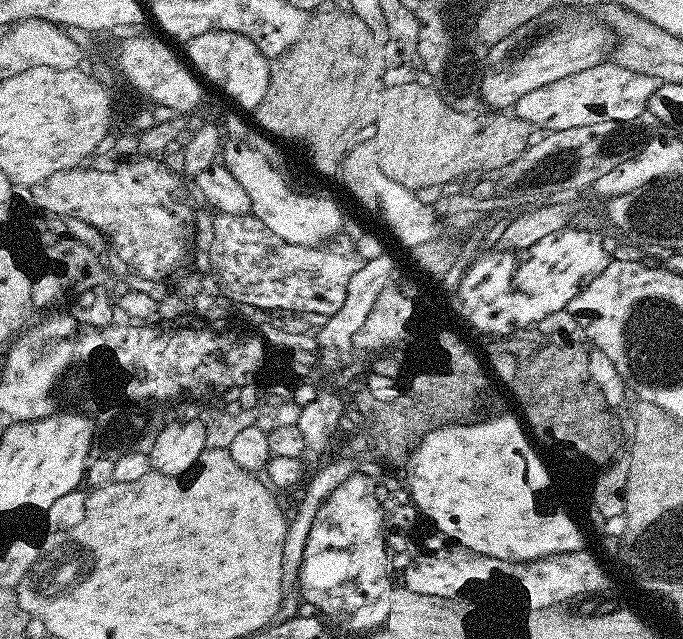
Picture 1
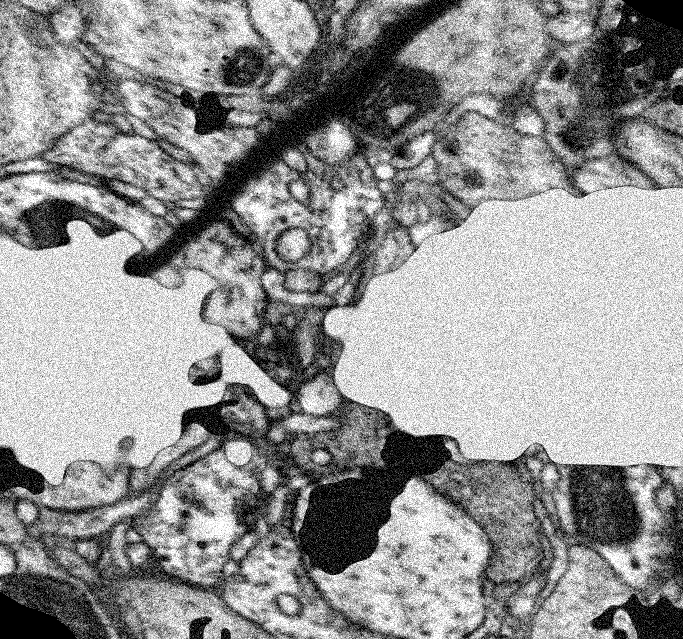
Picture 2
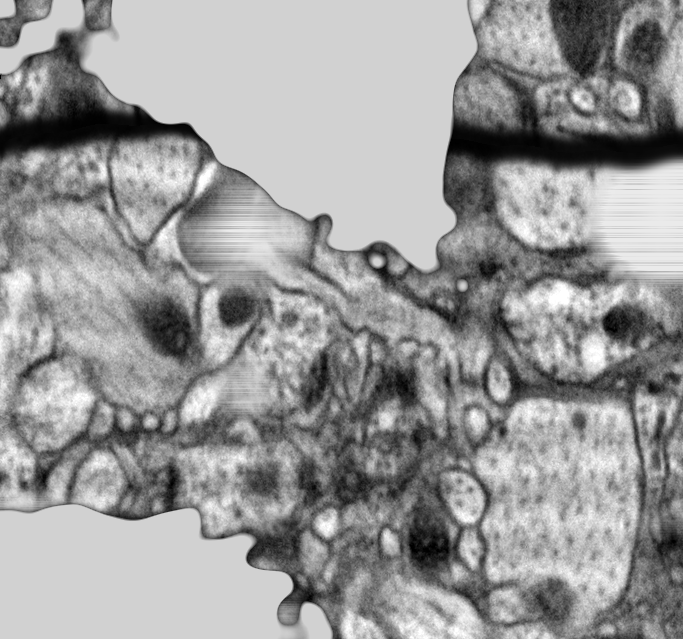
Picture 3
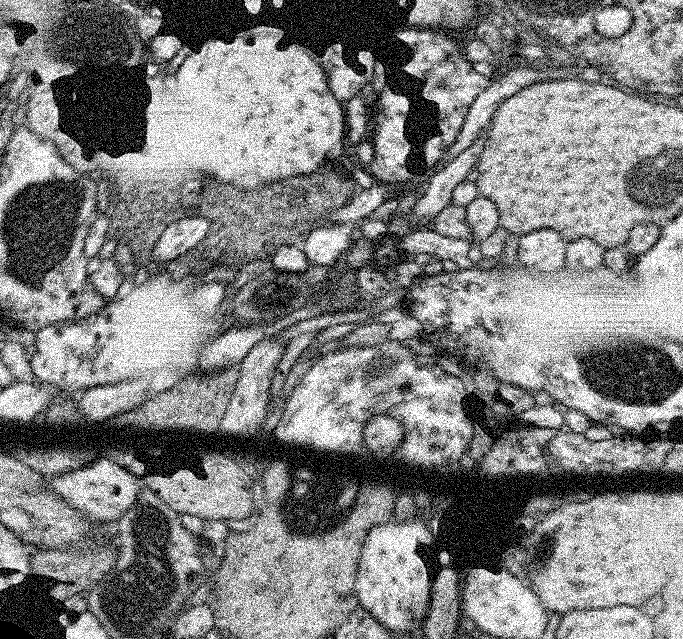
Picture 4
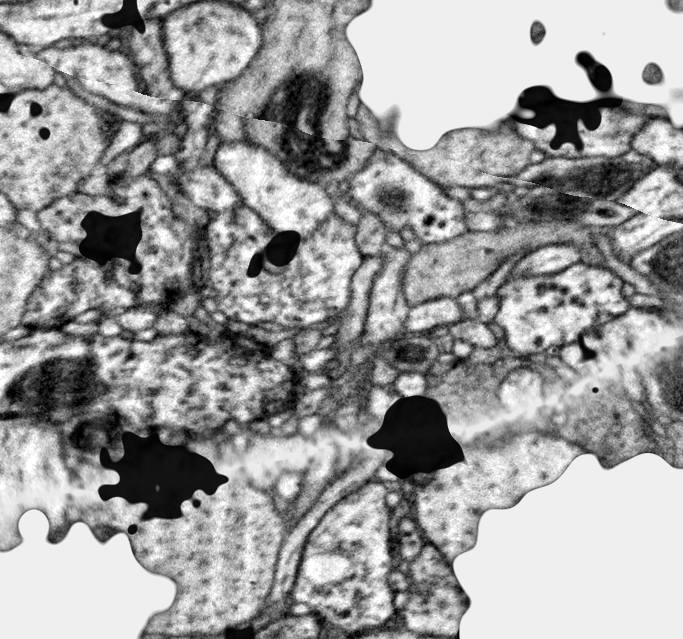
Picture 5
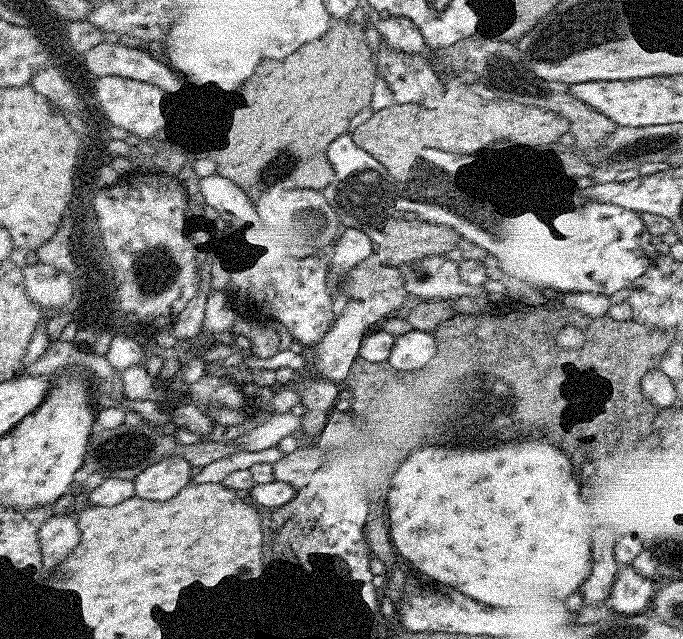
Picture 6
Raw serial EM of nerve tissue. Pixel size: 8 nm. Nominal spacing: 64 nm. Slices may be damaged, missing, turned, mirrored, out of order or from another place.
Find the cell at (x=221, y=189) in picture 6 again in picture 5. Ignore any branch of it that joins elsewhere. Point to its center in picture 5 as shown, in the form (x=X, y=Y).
(x=207, y=187)

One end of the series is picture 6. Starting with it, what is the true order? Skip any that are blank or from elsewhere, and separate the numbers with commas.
6, 3, 1, 5, 4, 2

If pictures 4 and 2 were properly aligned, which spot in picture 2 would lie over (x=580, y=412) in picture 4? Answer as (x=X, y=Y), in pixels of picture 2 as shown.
(x=148, y=217)

